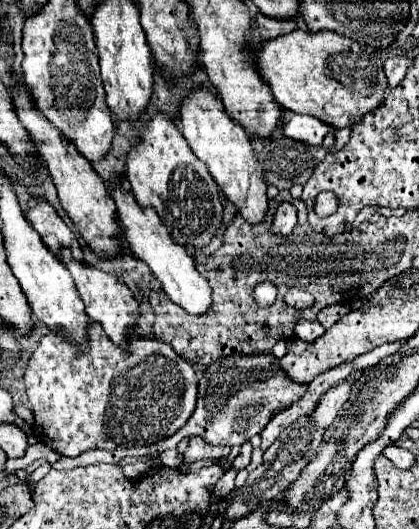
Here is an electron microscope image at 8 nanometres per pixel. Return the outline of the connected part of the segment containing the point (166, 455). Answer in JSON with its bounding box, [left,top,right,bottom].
[158,449,182,468]

